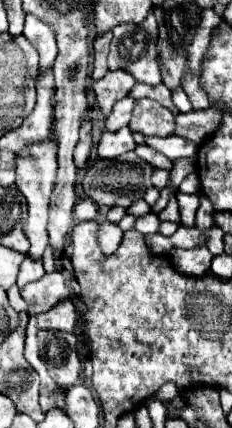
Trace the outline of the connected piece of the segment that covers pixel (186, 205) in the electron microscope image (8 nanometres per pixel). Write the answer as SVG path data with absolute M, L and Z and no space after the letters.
M178 192L178 204L180 204L180 218L184 226L194 226L194 216L200 206L198 194L182 194Z

